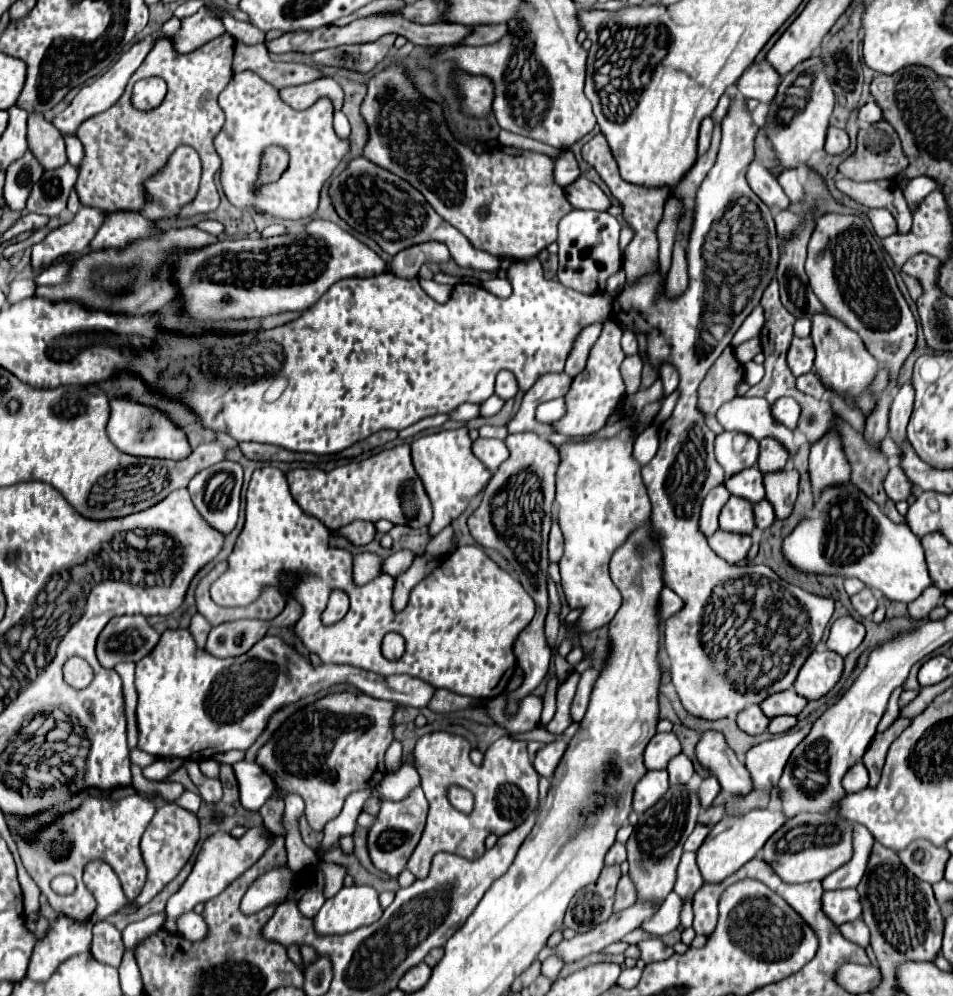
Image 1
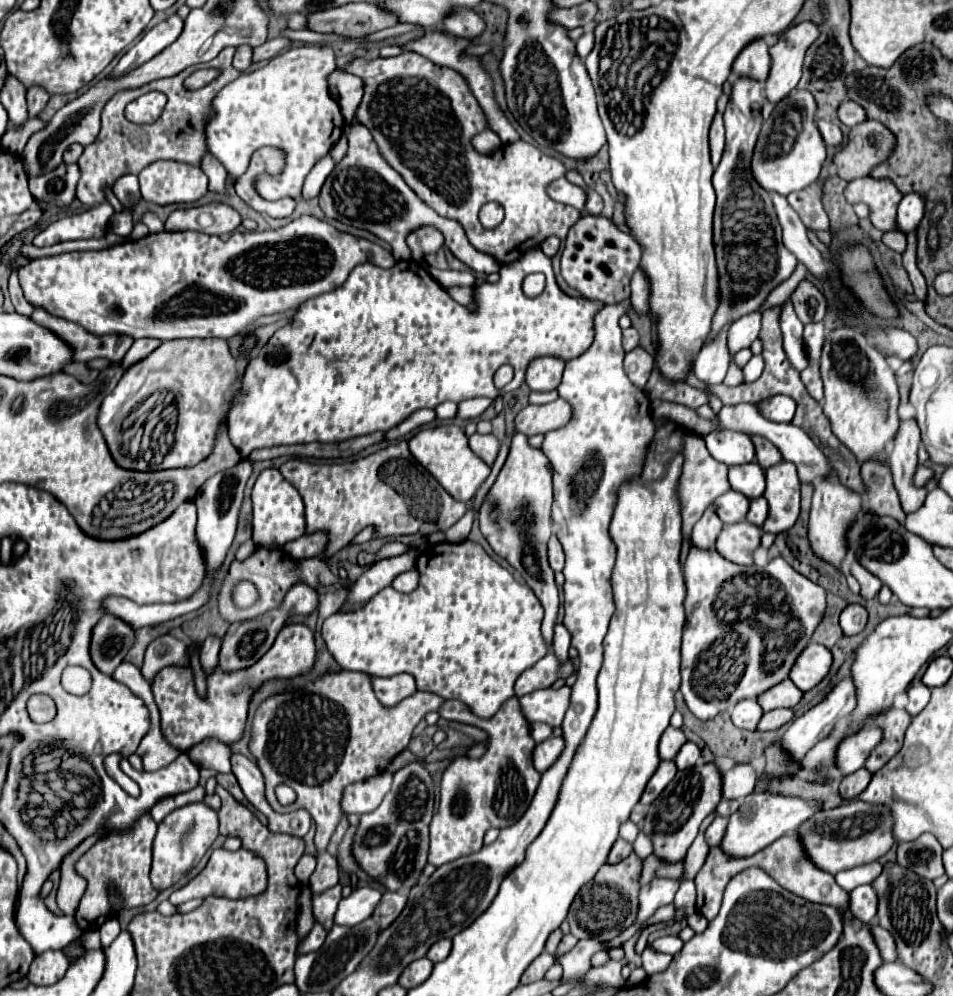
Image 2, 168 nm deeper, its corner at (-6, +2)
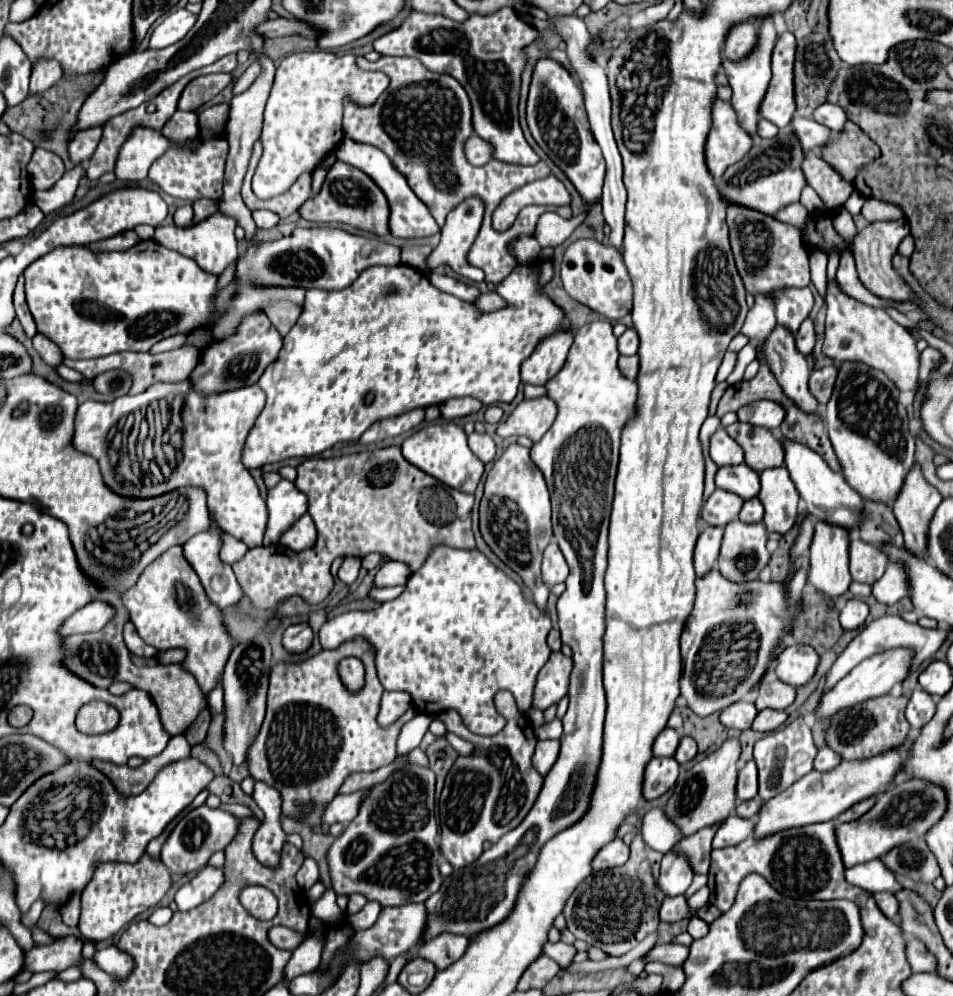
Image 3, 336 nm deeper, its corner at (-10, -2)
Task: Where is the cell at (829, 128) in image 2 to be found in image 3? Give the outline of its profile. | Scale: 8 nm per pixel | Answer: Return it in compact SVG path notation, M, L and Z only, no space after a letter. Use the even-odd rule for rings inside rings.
M794 117L790 127L796 131L794 135L800 139L800 145L804 151L812 149L816 155L820 155L820 149L822 145L832 137L830 135L830 129L826 129L824 125L818 125L816 121L812 119L800 119L800 117Z

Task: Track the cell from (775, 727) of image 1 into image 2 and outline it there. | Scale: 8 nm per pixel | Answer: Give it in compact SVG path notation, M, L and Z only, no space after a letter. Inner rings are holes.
M774 709L770 713L764 713L764 717L760 719L758 729L760 731L772 731L772 729L780 729L782 725L786 725L788 721L792 721L794 713L792 709Z

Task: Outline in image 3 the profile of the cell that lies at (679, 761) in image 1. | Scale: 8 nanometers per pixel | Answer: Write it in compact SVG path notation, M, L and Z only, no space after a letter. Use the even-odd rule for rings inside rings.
M682 737L680 743L678 743L678 749L674 753L674 759L682 765L682 763L688 763L696 757L696 741L692 737Z

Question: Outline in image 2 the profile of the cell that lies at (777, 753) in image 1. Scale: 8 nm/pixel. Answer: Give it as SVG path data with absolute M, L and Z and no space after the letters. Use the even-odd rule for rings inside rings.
M844 677L832 691L830 695L816 707L812 707L808 713L804 713L802 717L794 719L792 725L788 727L788 731L782 735L780 739L780 747L790 753L790 757L794 757L794 761L800 761L808 749L812 749L820 739L824 739L832 729L840 729L846 731L846 719L850 715L850 711L856 707L856 697L854 697L854 685L852 685L852 677Z

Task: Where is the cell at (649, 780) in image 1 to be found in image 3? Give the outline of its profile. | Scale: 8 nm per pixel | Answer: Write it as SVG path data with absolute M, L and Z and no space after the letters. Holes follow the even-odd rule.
M652 757L646 765L646 779L642 783L642 795L652 801L664 795L678 779L678 761L674 757Z

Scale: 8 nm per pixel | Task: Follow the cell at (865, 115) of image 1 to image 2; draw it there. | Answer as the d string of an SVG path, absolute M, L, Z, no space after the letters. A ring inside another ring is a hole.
M854 101L842 103L840 109L838 109L838 117L840 117L840 121L842 121L844 125L848 125L848 127L854 127L854 125L858 125L858 123L868 121L864 109L862 109L858 103L854 103Z

